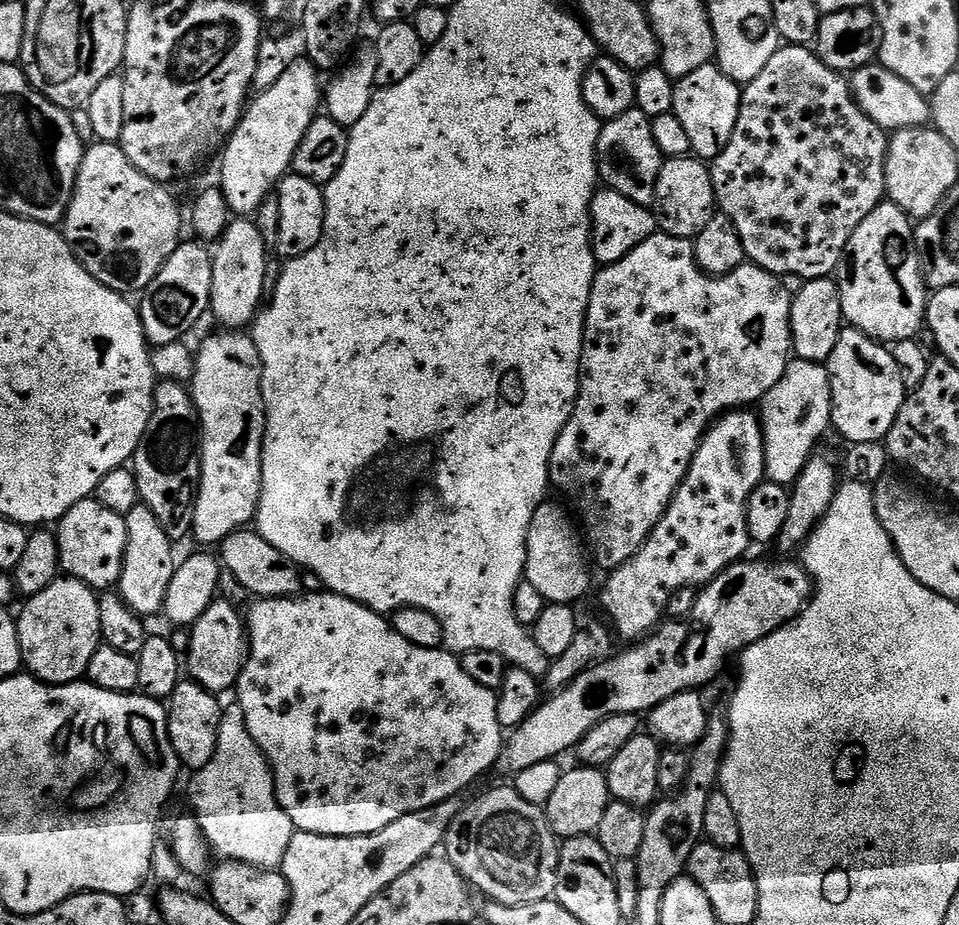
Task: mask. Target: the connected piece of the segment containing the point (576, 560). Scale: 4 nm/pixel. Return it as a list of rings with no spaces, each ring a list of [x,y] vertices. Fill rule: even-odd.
[[[545,502],[534,510],[534,518],[530,522],[524,579],[530,582],[530,586],[536,587],[538,594],[542,594],[549,604],[575,605],[576,600],[582,599],[588,592],[586,548],[573,517],[569,516],[558,505]]]

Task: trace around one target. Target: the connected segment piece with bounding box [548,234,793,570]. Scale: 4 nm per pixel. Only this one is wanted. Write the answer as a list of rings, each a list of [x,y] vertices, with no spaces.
[[[657,234],[642,246],[630,250],[622,262],[605,264],[597,271],[594,286],[588,303],[588,313],[584,323],[584,345],[580,359],[580,389],[576,399],[576,408],[566,422],[562,434],[552,451],[548,463],[548,479],[551,487],[556,488],[576,507],[575,515],[580,515],[583,535],[590,549],[591,559],[603,570],[621,568],[648,540],[648,535],[658,526],[664,511],[670,506],[678,486],[684,481],[690,462],[700,445],[704,433],[712,427],[714,421],[729,410],[744,410],[763,401],[764,395],[786,374],[792,352],[792,331],[790,330],[790,310],[793,293],[783,279],[767,272],[758,265],[745,262],[725,276],[710,276],[698,266],[696,250],[692,240],[683,240],[677,236]]]

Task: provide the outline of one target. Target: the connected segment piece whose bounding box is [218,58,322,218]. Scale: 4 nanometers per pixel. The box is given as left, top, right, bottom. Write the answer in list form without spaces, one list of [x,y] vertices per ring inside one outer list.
[[[289,59],[282,78],[274,86],[263,89],[260,97],[245,107],[240,123],[228,137],[219,157],[218,186],[226,194],[233,217],[248,218],[255,214],[262,202],[275,193],[280,181],[289,175],[294,154],[298,154],[298,142],[302,142],[306,130],[310,130],[310,122],[316,120],[322,108],[320,78],[321,73],[309,59]]]

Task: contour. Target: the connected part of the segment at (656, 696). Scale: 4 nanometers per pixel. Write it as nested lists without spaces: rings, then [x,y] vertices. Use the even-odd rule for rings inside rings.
[[[784,558],[781,564],[763,564],[760,560],[748,559],[741,559],[729,568],[724,568],[712,581],[703,585],[702,591],[697,595],[696,605],[692,607],[692,612],[687,618],[668,622],[668,625],[665,623],[659,630],[625,647],[628,649],[618,653],[613,660],[601,659],[576,676],[574,682],[549,695],[547,697],[549,700],[544,705],[541,703],[520,725],[511,729],[503,748],[500,749],[495,771],[508,778],[514,778],[522,770],[534,766],[537,762],[556,760],[567,748],[568,751],[575,749],[576,744],[595,724],[614,714],[627,712],[646,714],[674,694],[703,689],[703,684],[710,683],[719,674],[720,667],[727,662],[728,656],[735,657],[743,653],[745,648],[774,634],[774,630],[778,630],[800,615],[800,611],[812,599],[814,591],[812,577],[808,575],[803,563],[791,564],[788,561],[791,559],[788,558]]]

